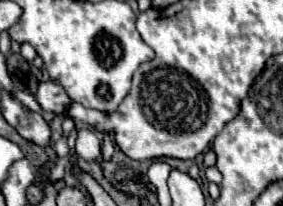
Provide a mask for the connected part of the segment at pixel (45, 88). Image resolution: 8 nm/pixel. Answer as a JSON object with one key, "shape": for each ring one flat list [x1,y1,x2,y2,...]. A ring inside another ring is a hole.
{"shape":[[44,81,38,87,36,93,36,101,46,109,46,111,54,111,54,113,66,113,70,107,70,99,68,93,64,91,64,87,60,87,60,83,56,81]]}

